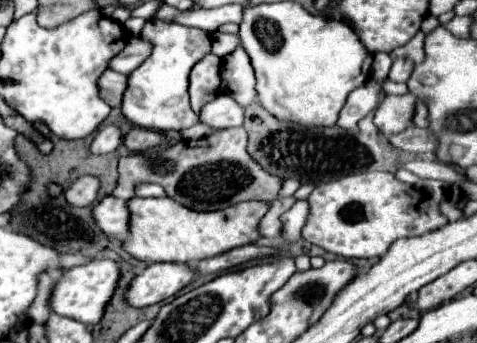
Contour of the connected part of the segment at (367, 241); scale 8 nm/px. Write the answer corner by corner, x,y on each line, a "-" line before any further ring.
390,172
348,174
324,186
316,186
308,198
310,220
306,222
304,240
342,258
380,258
392,242
414,238
438,230
448,220
438,212
438,202
400,182

